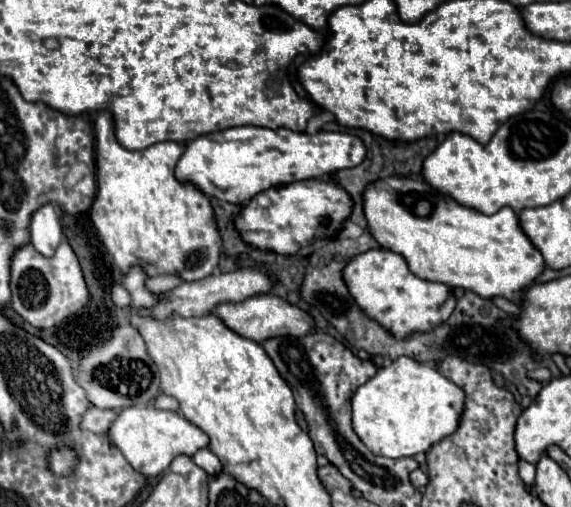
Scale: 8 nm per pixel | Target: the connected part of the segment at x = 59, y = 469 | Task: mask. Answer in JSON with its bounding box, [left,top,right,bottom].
[49,449,77,475]

